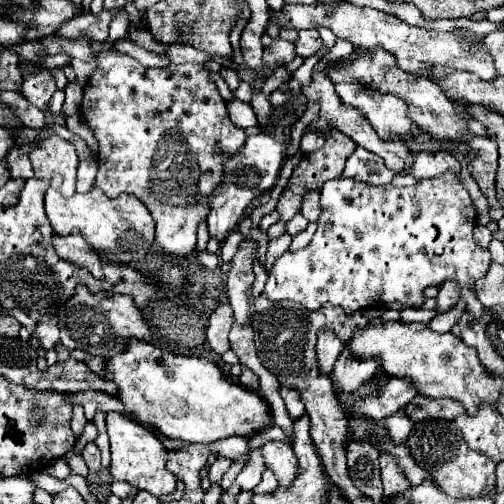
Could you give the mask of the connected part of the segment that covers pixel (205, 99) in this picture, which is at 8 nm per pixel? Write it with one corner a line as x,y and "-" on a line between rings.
103,49
97,53
97,69
83,87
81,113
99,141
99,171
95,183
105,195
135,195
157,223
155,243
169,255
189,255
197,243
197,223
209,213
209,197
219,187
223,161
245,143
245,133
233,127
225,101
209,79
205,65
185,63
163,69
147,69
137,59

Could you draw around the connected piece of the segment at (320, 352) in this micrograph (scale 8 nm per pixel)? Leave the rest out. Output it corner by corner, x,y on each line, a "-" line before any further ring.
325,329
321,331
319,339
317,339
317,359
319,359
319,367
323,375
329,375
329,371
333,369
335,359
339,357
339,353
343,351
343,343
339,341
337,335
333,335
333,331

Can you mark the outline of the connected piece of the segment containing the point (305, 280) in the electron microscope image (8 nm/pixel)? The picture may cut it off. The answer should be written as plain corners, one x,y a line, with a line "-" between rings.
451,173
437,179
425,179
419,185
405,189
391,185
373,187
345,177
331,179
321,189
321,215
311,243
295,253
287,251
273,263
267,279
267,297
271,301
295,301
309,311
319,311
325,303
331,303
333,307
341,307
347,315
371,305
387,303
401,303
417,309
423,305
423,291
429,285
441,285
445,279
455,279
461,285
461,297
467,303
467,311
473,317
479,317
483,305
477,295
467,289
467,283
477,281
487,273
491,255
473,241
475,215
475,205
467,189

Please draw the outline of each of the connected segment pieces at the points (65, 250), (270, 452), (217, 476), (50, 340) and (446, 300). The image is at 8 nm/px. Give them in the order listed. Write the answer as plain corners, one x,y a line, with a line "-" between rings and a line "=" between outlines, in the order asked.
71,231
69,235
53,235
53,247
61,259
67,259
79,267
85,267
93,275
103,273
99,257
89,247
89,243
79,235
79,231
=
275,441
275,443
265,443
263,449
263,459
267,463
269,469
273,469
279,487
289,487
289,483
293,483
293,479
297,477
297,457
293,453
293,449
289,447
289,443
285,441
=
217,459
217,461
209,467
209,481
211,481
213,485
219,485
219,483
221,483
221,477
223,477
223,473
229,469
229,465
231,465
229,459
=
43,321
37,325
35,333
39,335
39,341
45,349
51,349
59,343
59,325
55,321
=
445,281
437,295
437,313
445,313
459,301
459,287
453,281

